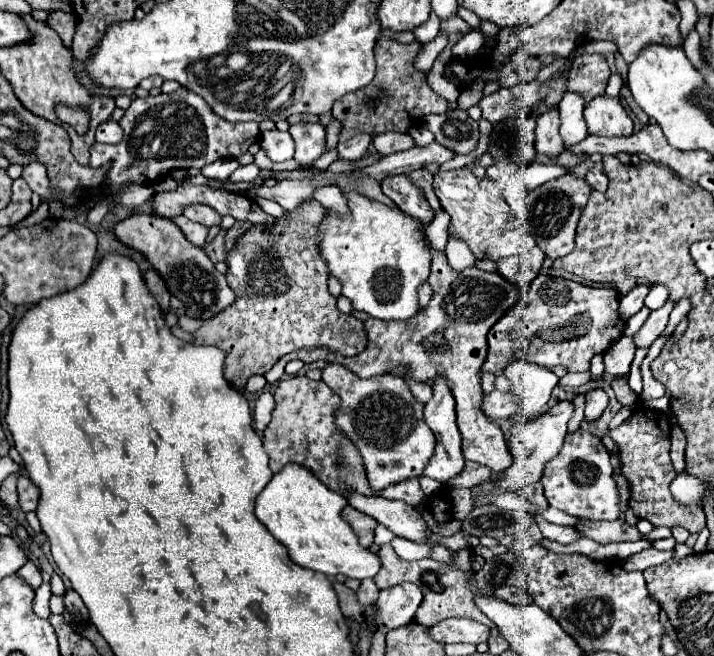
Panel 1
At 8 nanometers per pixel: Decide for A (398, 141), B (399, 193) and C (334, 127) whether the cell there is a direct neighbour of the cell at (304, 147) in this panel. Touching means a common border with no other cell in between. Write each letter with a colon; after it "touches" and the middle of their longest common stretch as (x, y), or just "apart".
A: apart
B: apart
C: touches (325, 140)

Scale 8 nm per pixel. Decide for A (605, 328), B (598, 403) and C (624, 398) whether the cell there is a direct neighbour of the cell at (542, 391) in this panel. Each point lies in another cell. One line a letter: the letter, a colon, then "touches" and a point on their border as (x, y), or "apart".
A: touches (530, 362)
B: apart
C: apart

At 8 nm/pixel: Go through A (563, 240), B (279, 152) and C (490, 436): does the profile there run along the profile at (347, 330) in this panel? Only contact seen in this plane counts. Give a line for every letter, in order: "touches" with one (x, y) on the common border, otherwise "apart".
A: apart
B: apart
C: touches (325, 349)

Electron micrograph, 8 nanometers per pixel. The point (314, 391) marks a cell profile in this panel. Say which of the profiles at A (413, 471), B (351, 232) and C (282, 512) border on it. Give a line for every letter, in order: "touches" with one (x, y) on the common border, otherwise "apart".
A: touches (347, 436)
B: apart
C: touches (315, 477)

